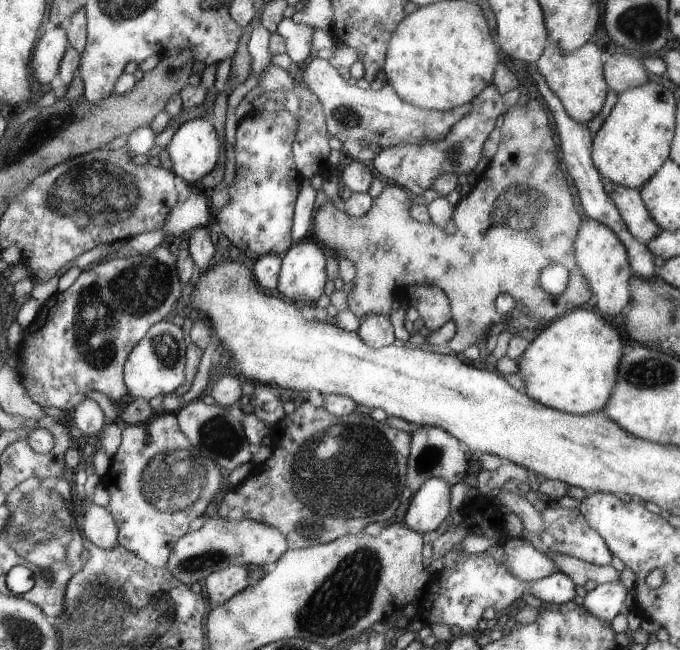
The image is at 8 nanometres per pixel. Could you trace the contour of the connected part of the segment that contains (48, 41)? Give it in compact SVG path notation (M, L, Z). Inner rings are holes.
M66 24L58 25L44 33L32 54L32 76L40 82L42 89L55 83L67 48L70 46Z

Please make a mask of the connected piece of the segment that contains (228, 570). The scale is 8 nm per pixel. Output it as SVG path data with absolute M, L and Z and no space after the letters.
M229 565L207 576L202 584L206 584L208 600L211 601L212 608L224 604L234 594L246 590L250 586L248 582L249 573L244 566Z

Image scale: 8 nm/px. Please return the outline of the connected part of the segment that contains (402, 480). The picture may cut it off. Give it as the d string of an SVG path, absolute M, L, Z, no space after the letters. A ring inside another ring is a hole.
M307 400L295 408L291 414L285 414L284 418L277 422L270 432L272 452L270 458L262 464L255 465L254 470L246 476L246 480L242 484L238 484L230 488L225 495L219 499L218 505L215 507L215 513L224 520L244 520L250 519L259 523L272 525L274 528L280 529L280 532L287 536L289 549L301 549L311 547L317 544L324 544L344 535L360 534L368 524L378 522L380 524L386 523L389 518L394 516L394 512L400 504L402 504L402 492L407 484L407 464L408 464L408 450L410 450L410 434L405 431L394 430L391 428L386 420L376 422L370 415L362 416L358 411L352 412L350 416L344 415L342 418L330 414L323 406L316 407Z

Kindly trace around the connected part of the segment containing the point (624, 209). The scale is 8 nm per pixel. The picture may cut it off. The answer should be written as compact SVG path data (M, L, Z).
M601 176L604 190L612 202L616 204L628 230L644 244L648 244L661 231L660 226L651 216L650 210L644 204L642 194L638 189L616 184Z

